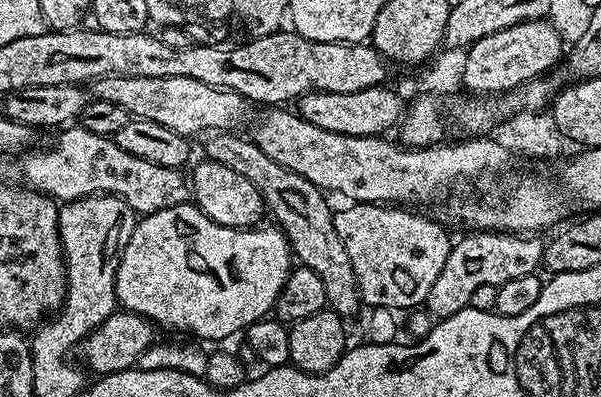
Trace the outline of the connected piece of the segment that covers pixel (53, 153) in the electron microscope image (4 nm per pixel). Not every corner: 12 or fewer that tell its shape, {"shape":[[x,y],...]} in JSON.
{"shape":[[63,127],[20,160],[55,202],[121,196],[135,214],[191,199],[179,169]]}

